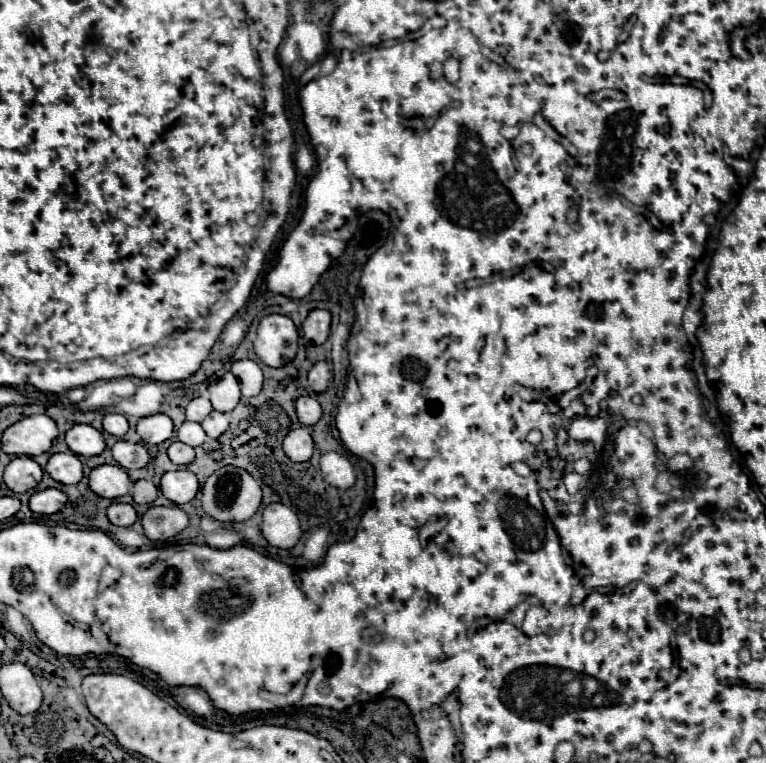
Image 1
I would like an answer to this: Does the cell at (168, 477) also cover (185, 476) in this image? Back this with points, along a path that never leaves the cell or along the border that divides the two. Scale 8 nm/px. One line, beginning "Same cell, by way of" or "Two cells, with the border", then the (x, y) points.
Same cell, by way of (177, 484)

